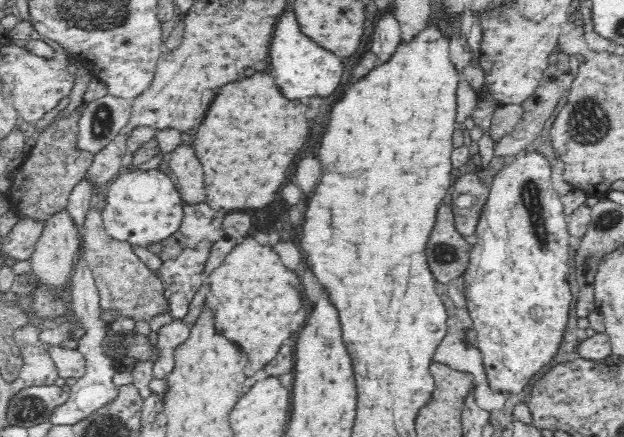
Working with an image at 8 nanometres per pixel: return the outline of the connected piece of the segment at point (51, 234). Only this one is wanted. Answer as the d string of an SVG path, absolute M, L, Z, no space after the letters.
M64 208L46 220L42 236L36 242L32 256L29 258L31 273L41 284L62 290L66 284L69 284L70 274L72 274L72 258L74 258L78 247L79 238L73 220L69 217L67 209Z

